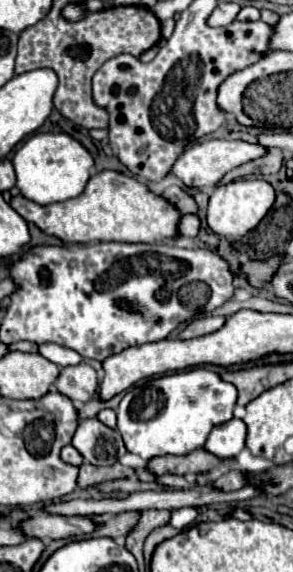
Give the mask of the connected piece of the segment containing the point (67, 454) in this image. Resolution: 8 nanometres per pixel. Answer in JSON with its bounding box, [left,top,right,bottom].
[61,445,85,467]

